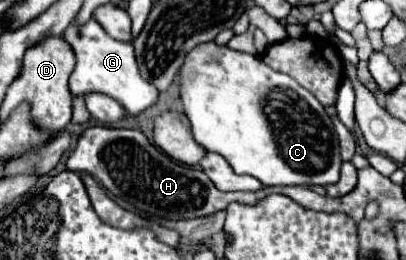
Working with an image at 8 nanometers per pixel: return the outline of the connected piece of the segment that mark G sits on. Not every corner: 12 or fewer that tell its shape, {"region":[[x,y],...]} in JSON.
{"region":[[95,19],[63,37],[77,67],[73,95],[107,93],[131,115],[157,101],[131,43]]}

